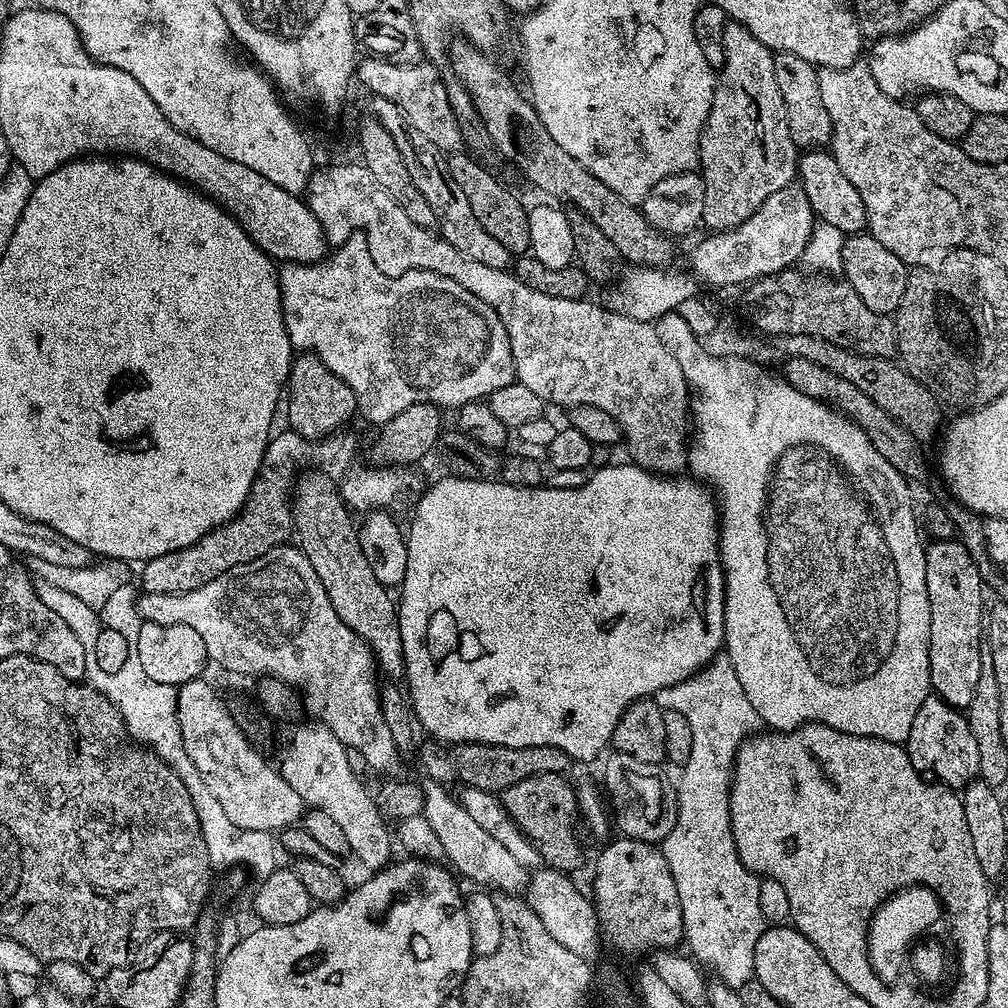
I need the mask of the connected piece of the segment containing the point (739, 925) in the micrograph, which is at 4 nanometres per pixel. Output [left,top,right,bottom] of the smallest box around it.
[654,654,766,990]

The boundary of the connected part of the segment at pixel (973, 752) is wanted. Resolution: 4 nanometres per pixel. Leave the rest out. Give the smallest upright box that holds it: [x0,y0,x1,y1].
[906,694,980,790]

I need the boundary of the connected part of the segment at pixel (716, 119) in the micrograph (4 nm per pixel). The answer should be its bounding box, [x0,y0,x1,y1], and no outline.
[698,22,798,232]

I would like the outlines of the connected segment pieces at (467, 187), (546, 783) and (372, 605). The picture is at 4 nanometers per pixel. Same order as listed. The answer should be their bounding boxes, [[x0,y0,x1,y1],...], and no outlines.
[[447,150,530,254],[502,772,584,874],[292,470,403,677]]

